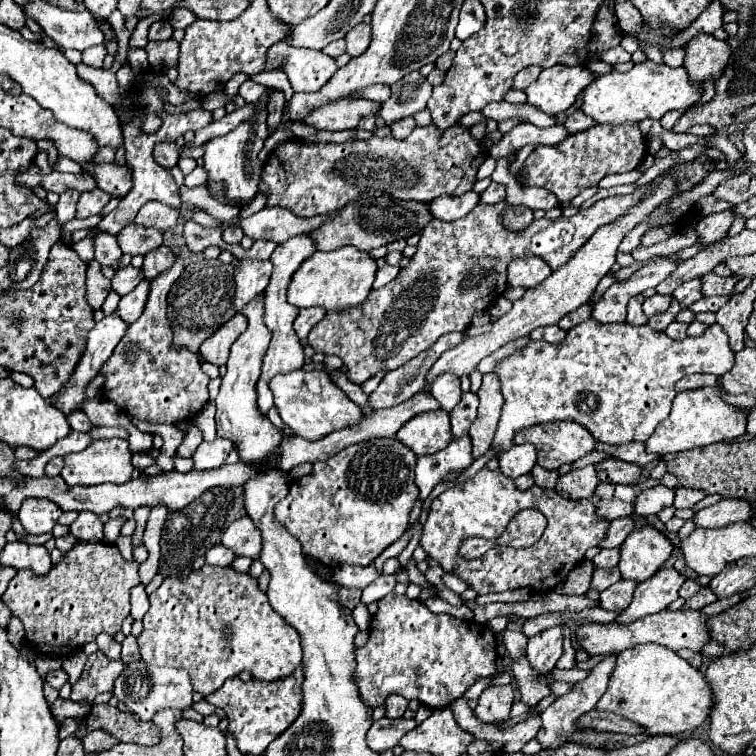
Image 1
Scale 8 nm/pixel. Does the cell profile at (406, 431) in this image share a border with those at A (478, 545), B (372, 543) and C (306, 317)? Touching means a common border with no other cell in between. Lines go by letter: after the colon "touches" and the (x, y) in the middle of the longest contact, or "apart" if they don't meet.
A: apart
B: touches (407, 447)
C: apart

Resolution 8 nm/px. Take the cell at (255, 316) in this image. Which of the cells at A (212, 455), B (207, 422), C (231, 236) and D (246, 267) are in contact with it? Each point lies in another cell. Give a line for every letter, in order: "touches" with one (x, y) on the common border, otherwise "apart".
A: touches (227, 438)
B: touches (214, 417)
C: apart
D: touches (252, 299)

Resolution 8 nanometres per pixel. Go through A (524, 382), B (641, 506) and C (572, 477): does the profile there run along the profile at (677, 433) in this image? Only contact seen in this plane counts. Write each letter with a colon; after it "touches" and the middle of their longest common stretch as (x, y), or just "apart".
A: touches (664, 419)
B: apart
C: apart

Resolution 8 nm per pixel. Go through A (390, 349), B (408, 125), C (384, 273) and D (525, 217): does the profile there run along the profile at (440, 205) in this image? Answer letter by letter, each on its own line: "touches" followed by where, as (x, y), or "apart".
A: touches (459, 218)
B: apart
C: apart
D: apart

